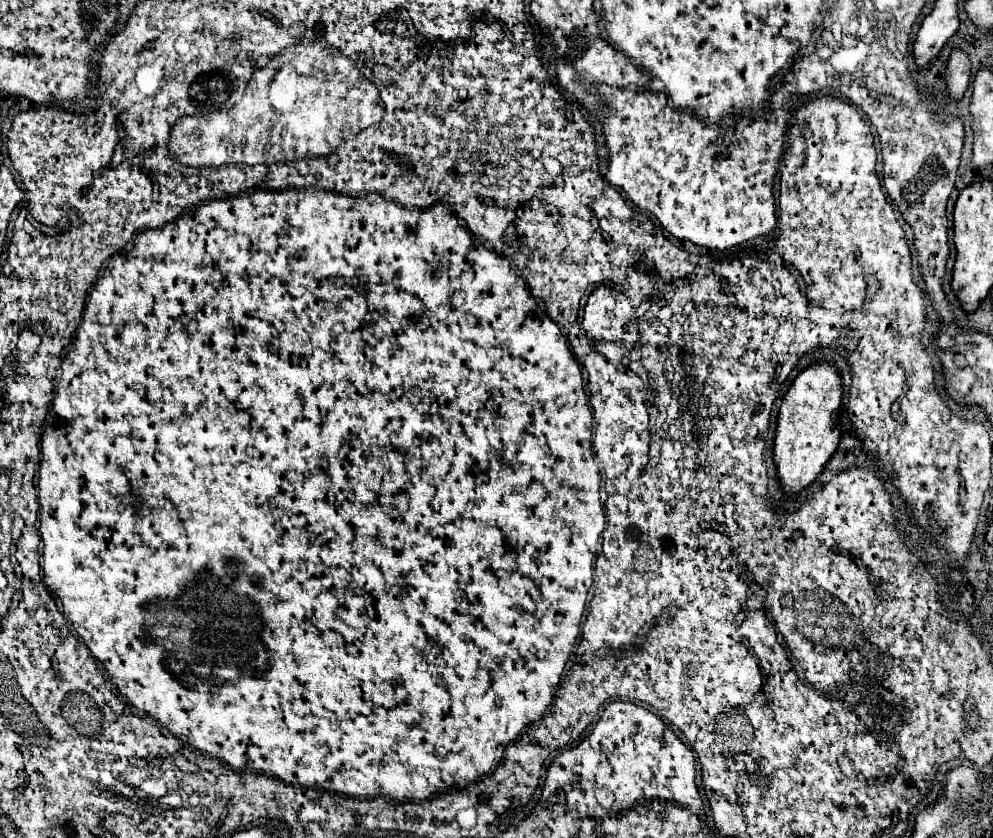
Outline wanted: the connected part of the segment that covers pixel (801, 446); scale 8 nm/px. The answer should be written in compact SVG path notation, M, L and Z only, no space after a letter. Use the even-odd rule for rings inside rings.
M818 360L804 368L790 390L786 392L780 412L774 440L774 462L778 478L788 494L798 494L822 472L824 464L836 452L842 438L842 376L834 364Z

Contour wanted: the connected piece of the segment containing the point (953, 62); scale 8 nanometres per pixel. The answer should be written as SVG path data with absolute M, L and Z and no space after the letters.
M954 48L952 56L948 60L948 76L946 76L946 88L950 92L950 96L954 96L956 100L962 98L962 94L968 88L970 82L970 56L964 54L964 50Z

